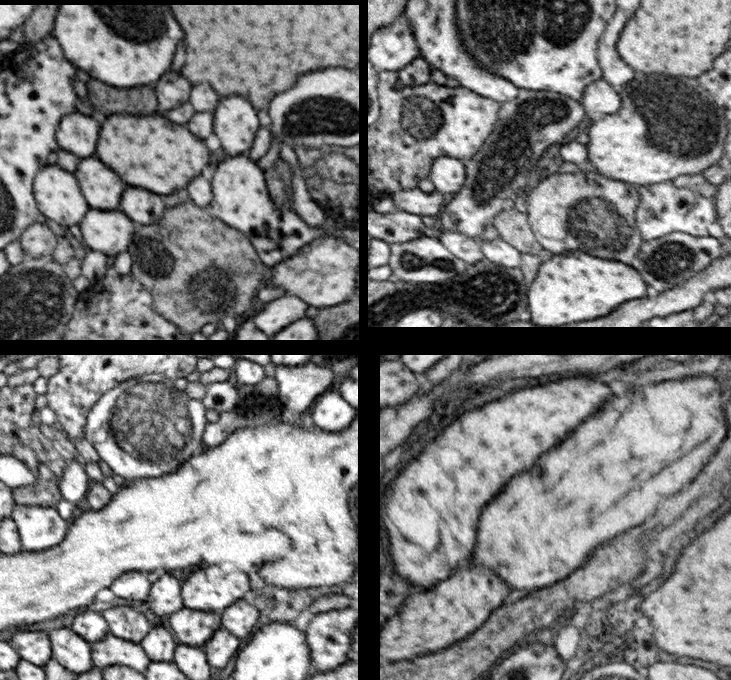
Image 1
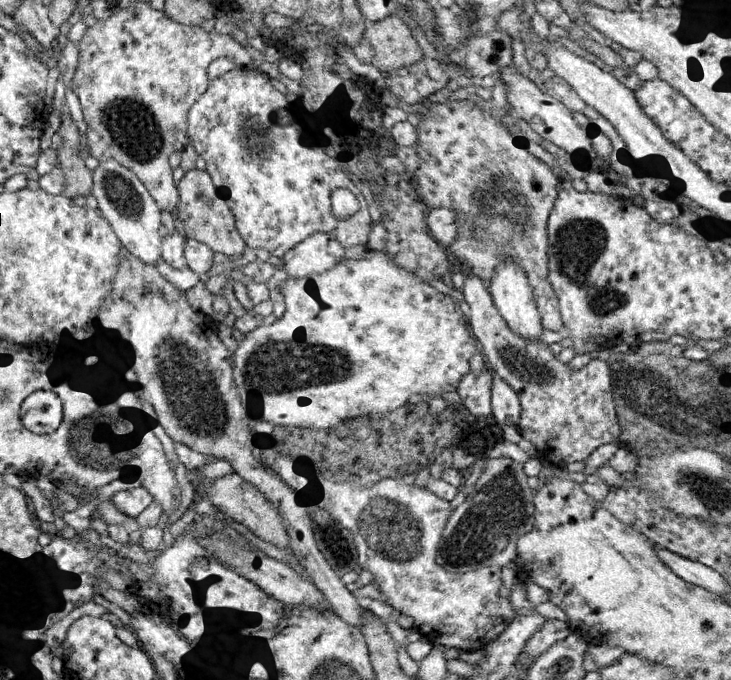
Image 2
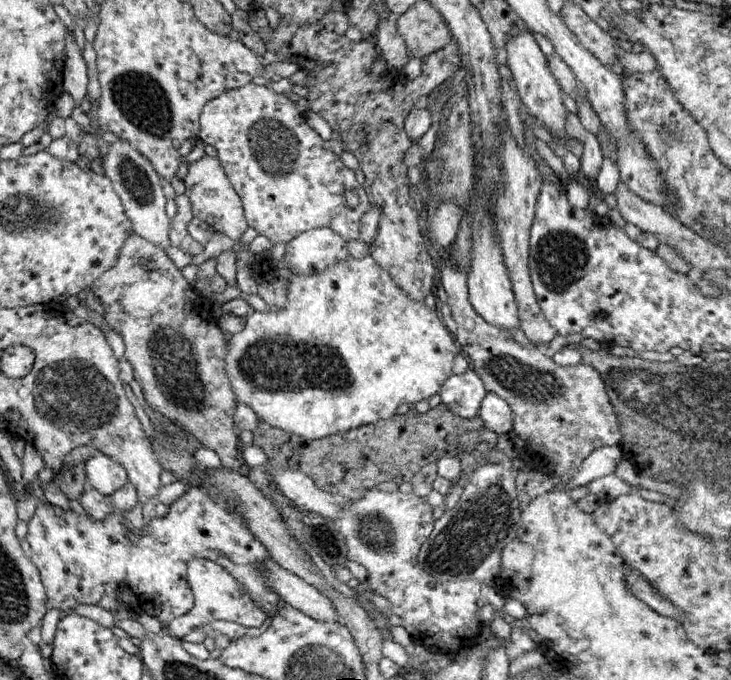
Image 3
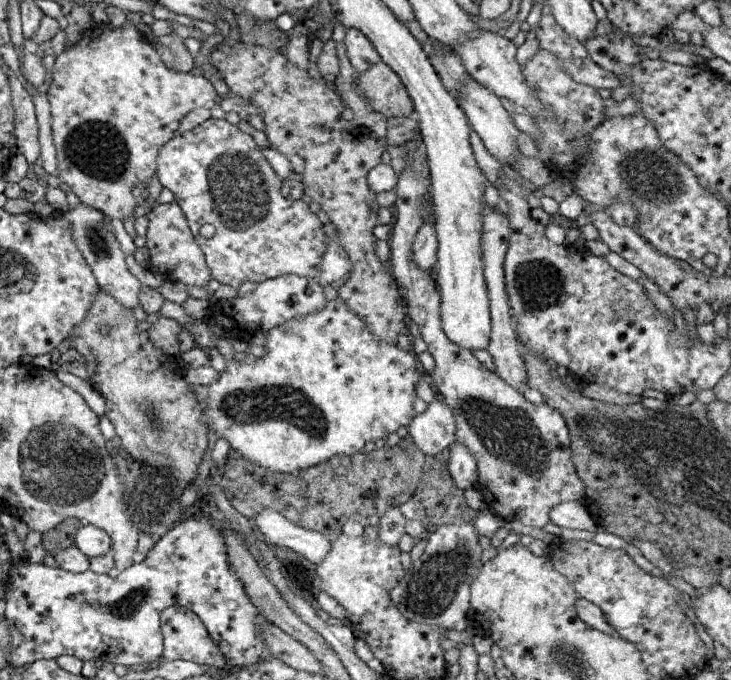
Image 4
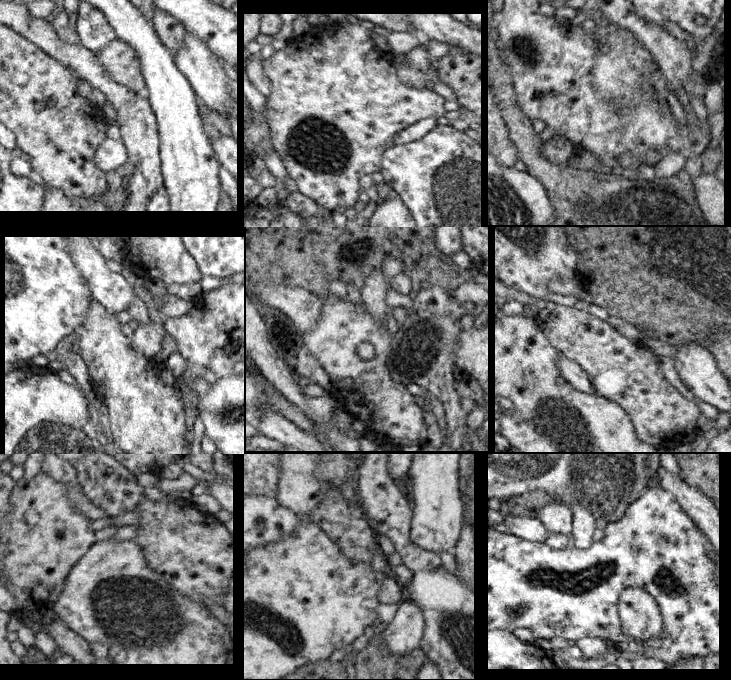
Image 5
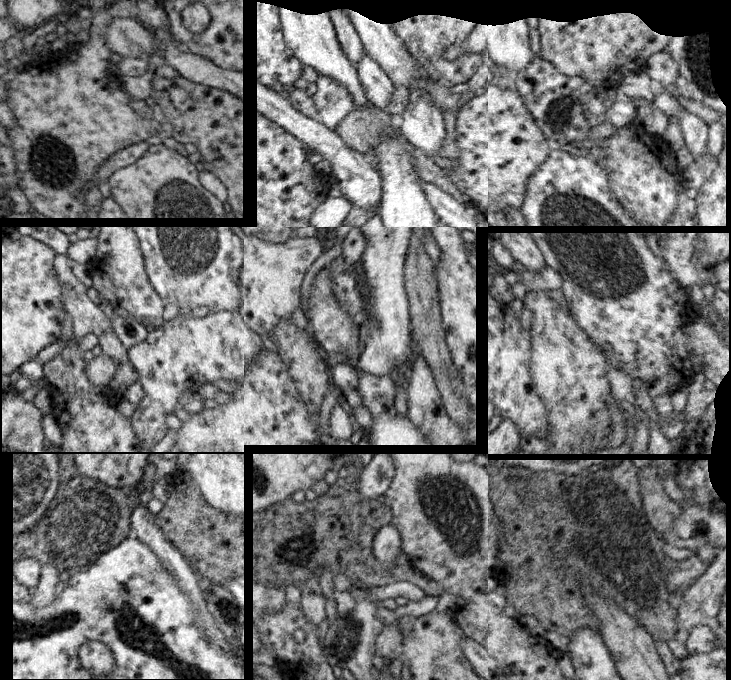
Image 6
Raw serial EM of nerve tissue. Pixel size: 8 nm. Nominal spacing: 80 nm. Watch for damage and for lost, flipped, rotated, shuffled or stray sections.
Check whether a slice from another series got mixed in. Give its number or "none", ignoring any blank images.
1

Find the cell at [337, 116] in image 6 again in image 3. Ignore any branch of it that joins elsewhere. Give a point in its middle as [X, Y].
[400, 0]

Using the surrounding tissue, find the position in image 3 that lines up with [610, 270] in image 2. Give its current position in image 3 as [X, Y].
[594, 288]

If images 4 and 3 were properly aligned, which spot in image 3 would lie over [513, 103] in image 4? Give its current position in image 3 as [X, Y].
[544, 40]

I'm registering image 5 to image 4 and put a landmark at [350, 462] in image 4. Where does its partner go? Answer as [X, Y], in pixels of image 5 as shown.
[324, 671]

